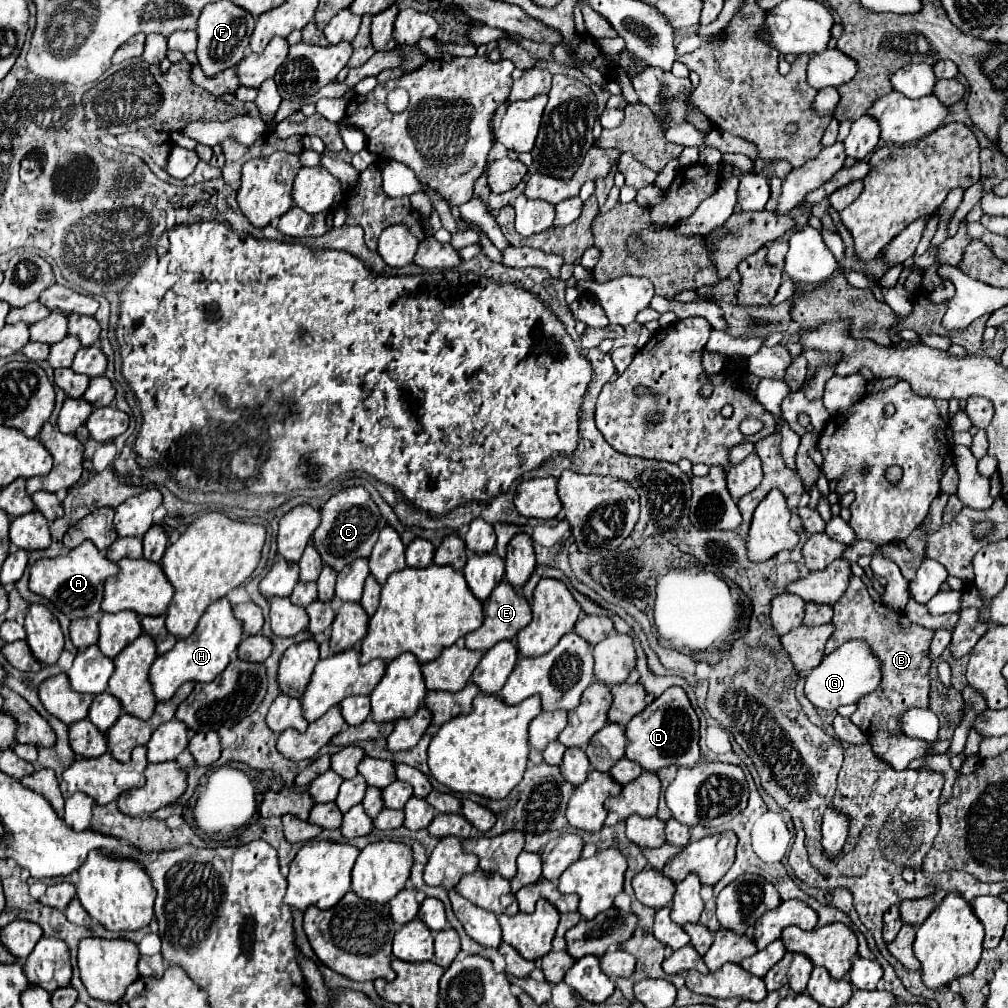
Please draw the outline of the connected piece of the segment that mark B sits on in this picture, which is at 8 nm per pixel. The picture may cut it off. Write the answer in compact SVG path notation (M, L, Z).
M855 575L849 577L849 587L843 597L833 605L833 613L835 615L831 623L835 625L835 631L825 645L825 655L833 653L839 645L851 639L861 639L881 661L881 685L873 693L867 693L857 701L857 711L851 715L851 721L869 733L877 729L899 733L901 711L905 711L907 707L919 707L919 699L929 697L927 675L931 667L929 643L933 631L911 623L903 613L893 611L883 603L875 603L867 593L865 583Z

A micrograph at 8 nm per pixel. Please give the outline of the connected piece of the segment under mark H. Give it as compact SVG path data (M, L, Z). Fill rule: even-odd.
M221 599L201 615L195 631L185 637L177 639L175 647L167 651L165 655L159 655L155 663L149 669L149 683L153 687L153 695L157 701L167 701L173 697L173 693L187 681L199 681L199 683L209 683L217 673L221 673L227 665L231 655L235 653L237 645L241 643L241 625L233 621L233 609L227 599Z

